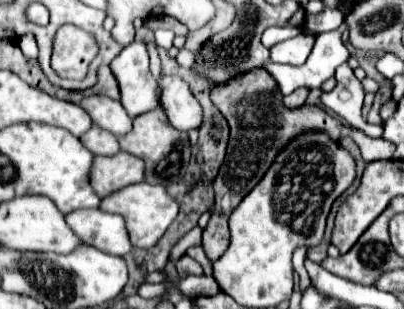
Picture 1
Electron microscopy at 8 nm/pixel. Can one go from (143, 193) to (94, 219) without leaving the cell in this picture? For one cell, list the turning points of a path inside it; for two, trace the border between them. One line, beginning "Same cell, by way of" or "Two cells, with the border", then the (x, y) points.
Two cells, with the border (99, 207), (101, 208), (101, 210), (104, 210), (105, 212), (120, 214), (125, 219), (128, 235), (130, 236), (131, 244), (134, 247)

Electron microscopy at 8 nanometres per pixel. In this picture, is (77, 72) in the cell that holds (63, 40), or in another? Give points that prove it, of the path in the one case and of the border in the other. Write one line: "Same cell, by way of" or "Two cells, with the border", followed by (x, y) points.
Same cell, by way of (66, 56)

